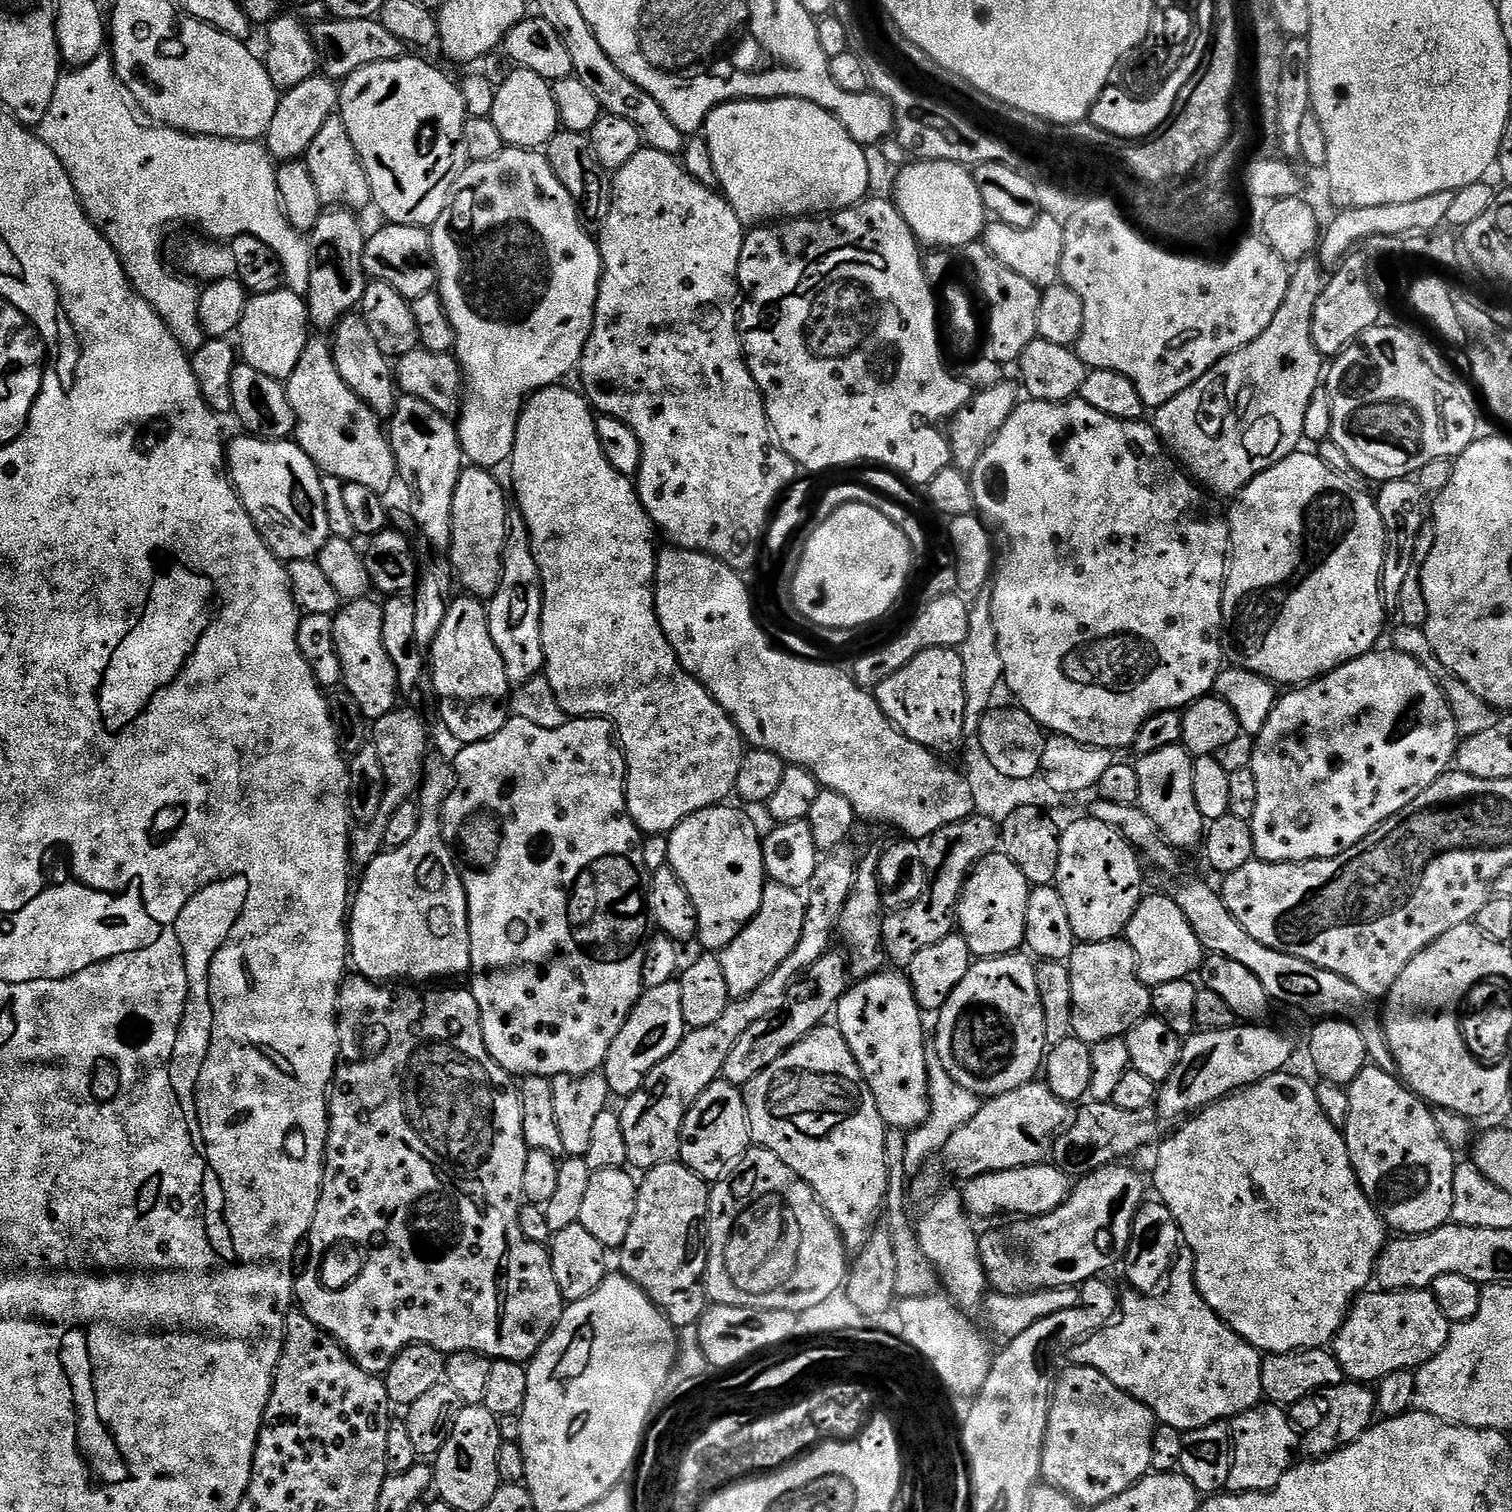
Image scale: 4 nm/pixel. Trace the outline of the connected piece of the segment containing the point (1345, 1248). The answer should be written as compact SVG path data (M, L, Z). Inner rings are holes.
M1288 1070L1276 1072L1185 1119L1173 1136L1165 1135L1159 1141L1155 1149L1156 1169L1152 1172L1156 1192L1160 1195L1157 1196L1159 1203L1166 1205L1170 1214L1174 1214L1174 1222L1178 1222L1183 1243L1196 1256L1196 1285L1202 1298L1240 1337L1264 1354L1301 1352L1303 1348L1331 1345L1332 1339L1344 1325L1344 1319L1348 1317L1353 1300L1373 1283L1380 1251L1390 1239L1389 1229L1376 1205L1364 1193L1354 1174L1343 1131L1336 1128L1326 1114L1322 1114L1315 1087L1311 1083L1308 1085L1302 1077L1291 1076L1290 1073Z

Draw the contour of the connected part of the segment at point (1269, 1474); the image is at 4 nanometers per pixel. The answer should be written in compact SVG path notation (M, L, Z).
M1261 1402L1255 1408L1233 1416L1232 1453L1234 1462L1230 1466L1227 1491L1271 1492L1272 1487L1293 1467L1292 1455L1298 1452L1298 1433L1292 1425L1292 1417L1281 1405Z

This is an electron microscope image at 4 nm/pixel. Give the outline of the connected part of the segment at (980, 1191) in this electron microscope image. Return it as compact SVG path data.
M1031 1164L1014 1170L975 1176L963 1185L962 1204L972 1218L1000 1216L1003 1212L1013 1212L1013 1217L1016 1218L1031 1218L1060 1208L1068 1199L1072 1186L1071 1176L1055 1164Z

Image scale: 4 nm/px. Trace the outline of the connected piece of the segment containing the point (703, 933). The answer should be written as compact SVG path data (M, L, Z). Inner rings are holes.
M717 806L696 812L686 817L668 836L669 865L678 874L682 886L686 886L686 894L690 894L696 907L698 944L712 954L730 946L730 942L734 942L734 938L738 938L738 934L752 921L754 914L758 914L766 883L762 832L756 829L755 822L746 813L728 807Z

